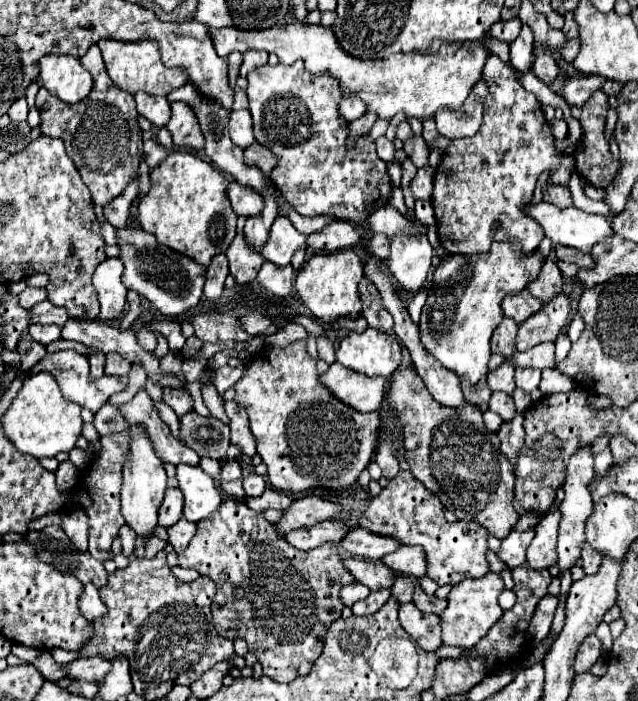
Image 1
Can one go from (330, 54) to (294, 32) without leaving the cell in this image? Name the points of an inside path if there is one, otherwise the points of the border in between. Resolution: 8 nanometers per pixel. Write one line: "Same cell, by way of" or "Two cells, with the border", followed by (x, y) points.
Same cell, by way of (310, 50)

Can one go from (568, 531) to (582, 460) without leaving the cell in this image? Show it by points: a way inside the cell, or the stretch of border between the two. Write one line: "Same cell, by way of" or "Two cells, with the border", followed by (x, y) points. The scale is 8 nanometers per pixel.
Same cell, by way of (573, 496)

